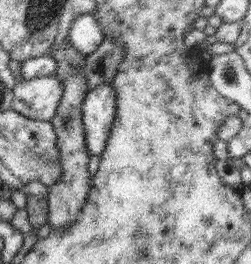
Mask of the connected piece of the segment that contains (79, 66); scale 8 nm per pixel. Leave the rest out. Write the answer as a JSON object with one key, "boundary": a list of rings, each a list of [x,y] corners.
{"boundary":[[[53,45],[50,51],[51,58],[57,62],[54,76],[63,81],[64,90],[61,101],[55,115],[50,119],[56,135],[56,148],[59,152],[58,164],[62,176],[48,187],[48,224],[51,230],[64,228],[67,224],[75,221],[80,214],[80,209],[89,198],[91,191],[88,163],[90,153],[85,139],[84,123],[82,122],[82,105],[88,89],[87,78],[84,74],[85,55],[81,55],[73,45]]]}

